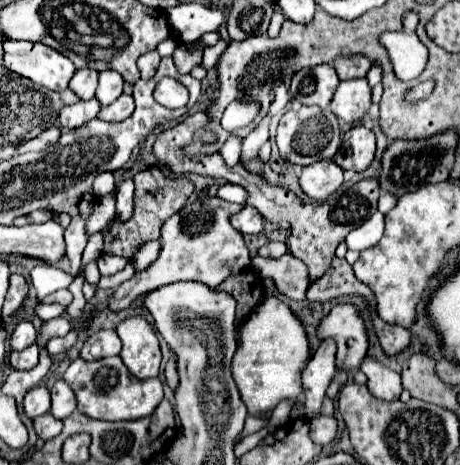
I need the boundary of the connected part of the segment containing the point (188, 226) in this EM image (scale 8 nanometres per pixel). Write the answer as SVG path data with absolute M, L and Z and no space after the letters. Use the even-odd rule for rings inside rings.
M200 196L198 200L190 200L180 212L166 220L162 228L162 250L158 260L144 272L136 272L134 278L120 284L114 296L110 298L110 308L122 310L130 306L130 302L136 300L138 296L144 296L150 290L156 290L178 280L194 280L210 288L216 288L228 276L248 268L250 256L242 240L242 234L230 226L230 216L236 214L238 210L240 204L224 202L218 196L214 198Z

